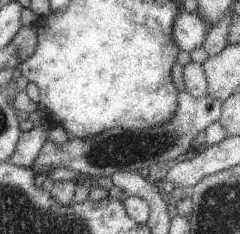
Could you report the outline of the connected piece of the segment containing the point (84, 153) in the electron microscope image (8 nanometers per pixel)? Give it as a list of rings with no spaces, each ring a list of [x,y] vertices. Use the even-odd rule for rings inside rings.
[[[177,91],[176,109],[172,117],[168,117],[162,125],[148,127],[138,131],[125,130],[122,128],[105,129],[102,133],[90,137],[90,139],[70,139],[63,145],[56,145],[46,140],[40,147],[38,155],[32,159],[32,167],[37,170],[64,167],[86,173],[88,177],[111,177],[114,172],[141,172],[148,166],[156,163],[179,160],[187,157],[191,150],[192,139],[200,131],[204,131],[211,123],[220,117],[222,102],[218,99],[192,97],[186,91]]]

